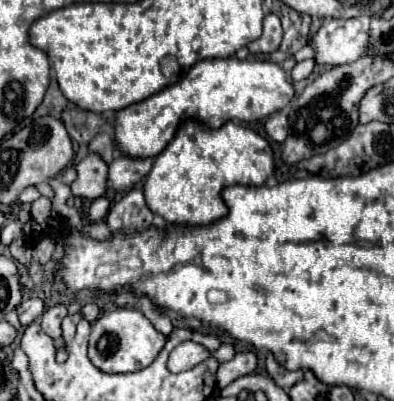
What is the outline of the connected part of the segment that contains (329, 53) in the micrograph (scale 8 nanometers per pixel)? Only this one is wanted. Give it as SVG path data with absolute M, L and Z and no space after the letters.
M331 18L311 36L311 48L315 50L315 64L341 66L357 60L367 46L367 32L357 18L339 20Z

